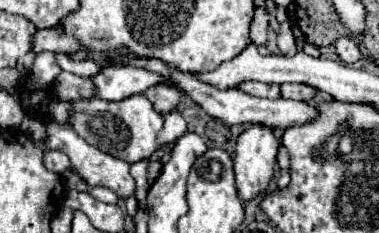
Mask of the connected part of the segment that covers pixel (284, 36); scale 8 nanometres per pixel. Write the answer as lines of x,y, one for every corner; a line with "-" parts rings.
288,20
278,26
278,48
284,56
294,56
298,52
296,40
294,40
294,34
292,34
292,26
290,26

